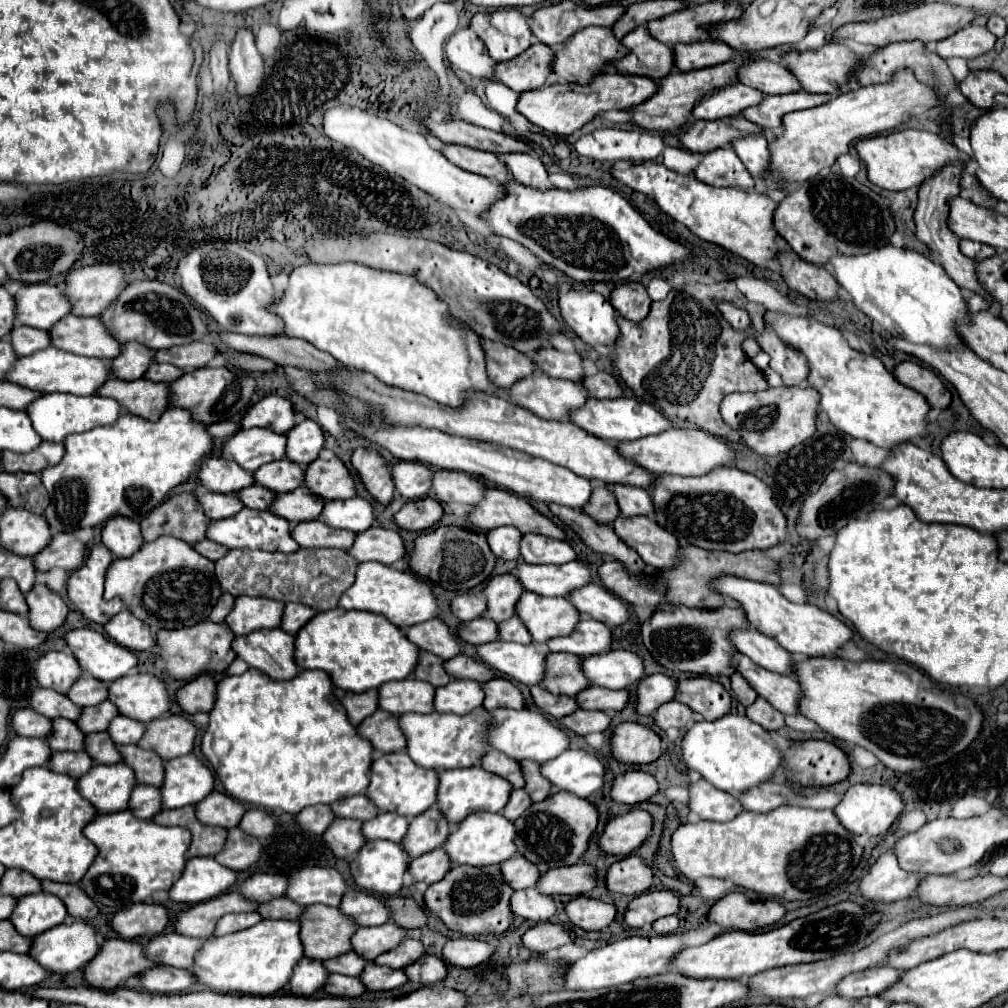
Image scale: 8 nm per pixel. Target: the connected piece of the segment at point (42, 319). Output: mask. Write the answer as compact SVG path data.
M25 284L15 294L17 322L41 330L53 328L63 316L71 314L71 300L59 286Z

